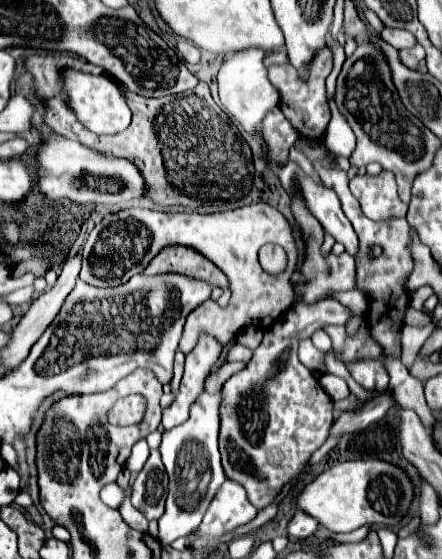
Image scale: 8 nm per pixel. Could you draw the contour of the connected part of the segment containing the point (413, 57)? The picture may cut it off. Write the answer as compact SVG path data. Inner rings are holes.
M417 43L417 45L411 47L411 49L399 51L399 55L401 55L401 61L403 61L409 69L417 69L417 63L419 63L421 59L425 59L425 49Z

